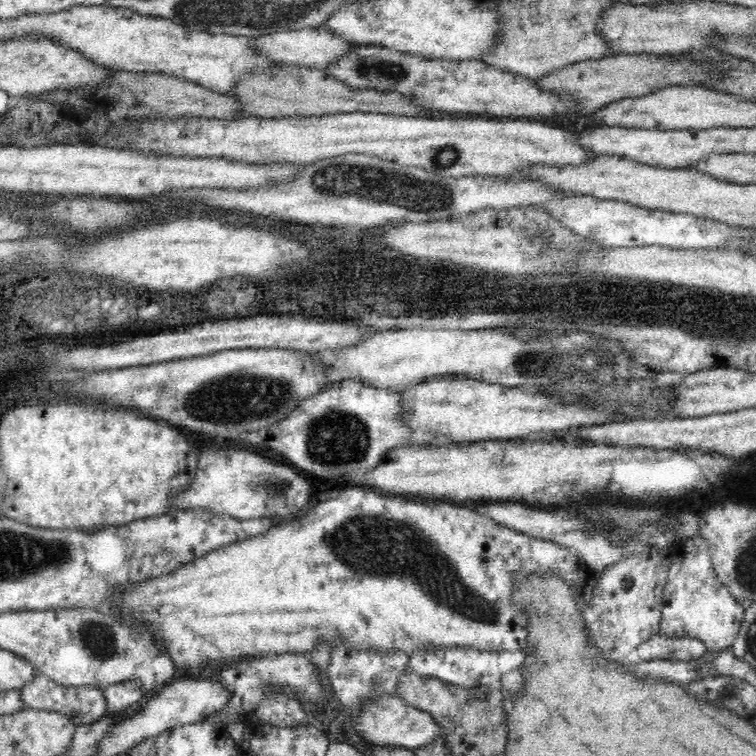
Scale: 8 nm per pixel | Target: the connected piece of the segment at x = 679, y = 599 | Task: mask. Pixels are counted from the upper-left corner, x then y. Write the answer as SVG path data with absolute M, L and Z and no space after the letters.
M694 536L683 541L680 552L674 556L670 567L668 586L663 596L661 632L678 636L680 632L691 632L706 642L710 650L730 649L736 632L745 619L745 608L738 604L732 594L715 573L710 547L704 538Z

